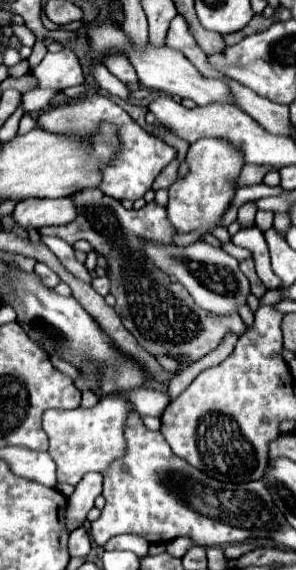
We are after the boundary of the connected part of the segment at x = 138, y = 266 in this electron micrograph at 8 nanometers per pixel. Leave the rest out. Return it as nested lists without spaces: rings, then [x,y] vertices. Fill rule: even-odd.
[[[101,189],[79,191],[73,195],[73,201],[77,205],[77,219],[61,227],[41,227],[39,235],[53,235],[67,241],[69,245],[85,239],[99,255],[107,259],[111,295],[117,297],[115,311],[127,331],[139,341],[145,351],[155,357],[169,355],[175,359],[183,359],[183,363],[195,363],[213,349],[217,349],[217,345],[221,345],[227,333],[235,333],[241,337],[247,331],[239,315],[223,317],[199,309],[183,285],[171,283],[169,277],[145,257],[141,249],[143,239],[171,243],[173,235],[177,233],[167,219],[165,207],[151,201],[139,211],[125,209],[121,201],[105,195]]]

